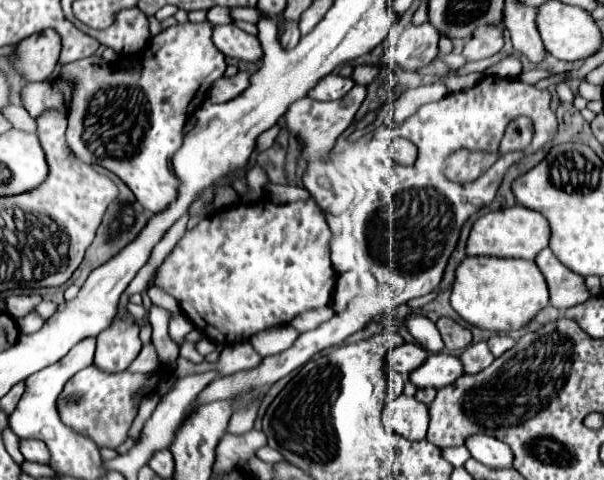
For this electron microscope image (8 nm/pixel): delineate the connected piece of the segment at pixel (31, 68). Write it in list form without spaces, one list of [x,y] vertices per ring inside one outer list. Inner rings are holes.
[[[46,29],[16,45],[16,67],[28,81],[44,81],[58,63],[62,39],[58,31]]]

